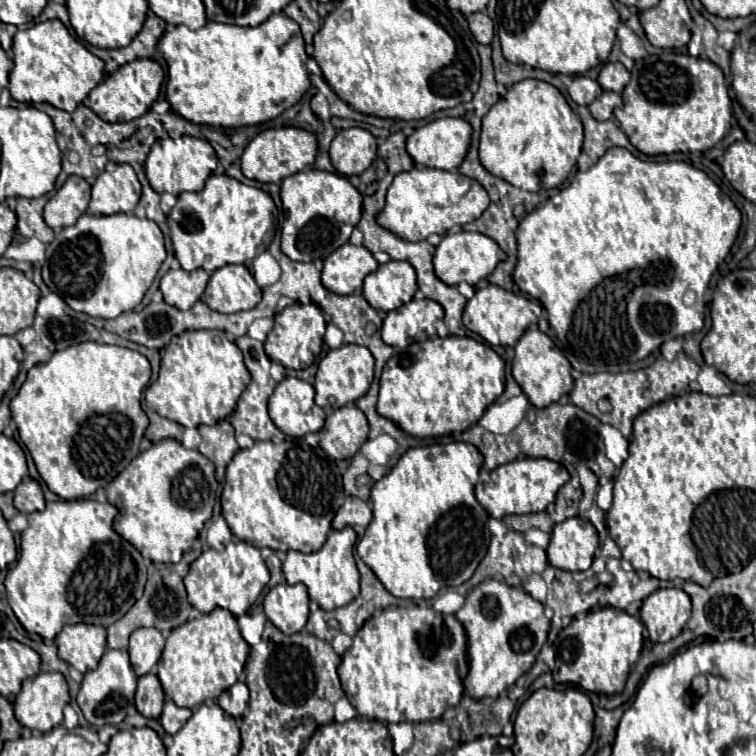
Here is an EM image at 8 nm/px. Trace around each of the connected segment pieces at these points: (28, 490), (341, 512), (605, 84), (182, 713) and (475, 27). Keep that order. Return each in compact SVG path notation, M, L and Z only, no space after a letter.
M24 477L24 481L14 489L14 505L22 513L34 513L44 509L44 495L38 481Z
M346 497L342 507L336 511L336 515L332 519L332 527L334 529L344 529L346 525L366 527L370 521L372 521L370 505L358 497Z
M606 63L598 75L598 83L602 85L602 89L616 93L620 93L628 85L628 79L630 73L622 63Z
M166 699L164 703L164 711L160 715L160 723L164 727L166 733L174 735L176 731L180 731L180 727L188 721L188 715L192 715L190 709L184 709L184 707L178 707L174 701Z
M472 13L468 17L468 25L470 25L470 31L472 35L476 37L478 43L482 45L488 45L494 37L494 25L492 25L492 19L484 13Z

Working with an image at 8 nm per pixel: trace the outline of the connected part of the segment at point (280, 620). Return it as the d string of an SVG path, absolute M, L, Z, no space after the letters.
M282 583L264 597L264 613L284 635L294 635L308 621L308 603L308 591L302 583Z

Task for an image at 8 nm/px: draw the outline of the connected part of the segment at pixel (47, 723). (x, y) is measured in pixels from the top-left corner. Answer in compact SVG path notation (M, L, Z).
M56 671L38 673L24 679L14 701L14 715L28 729L50 731L62 723L62 709L68 701L70 693L64 675Z

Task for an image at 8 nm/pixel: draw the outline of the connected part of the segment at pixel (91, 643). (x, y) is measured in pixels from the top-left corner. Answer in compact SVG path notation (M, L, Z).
M64 625L56 637L58 657L78 669L80 673L98 667L102 653L106 651L106 629L98 625Z

